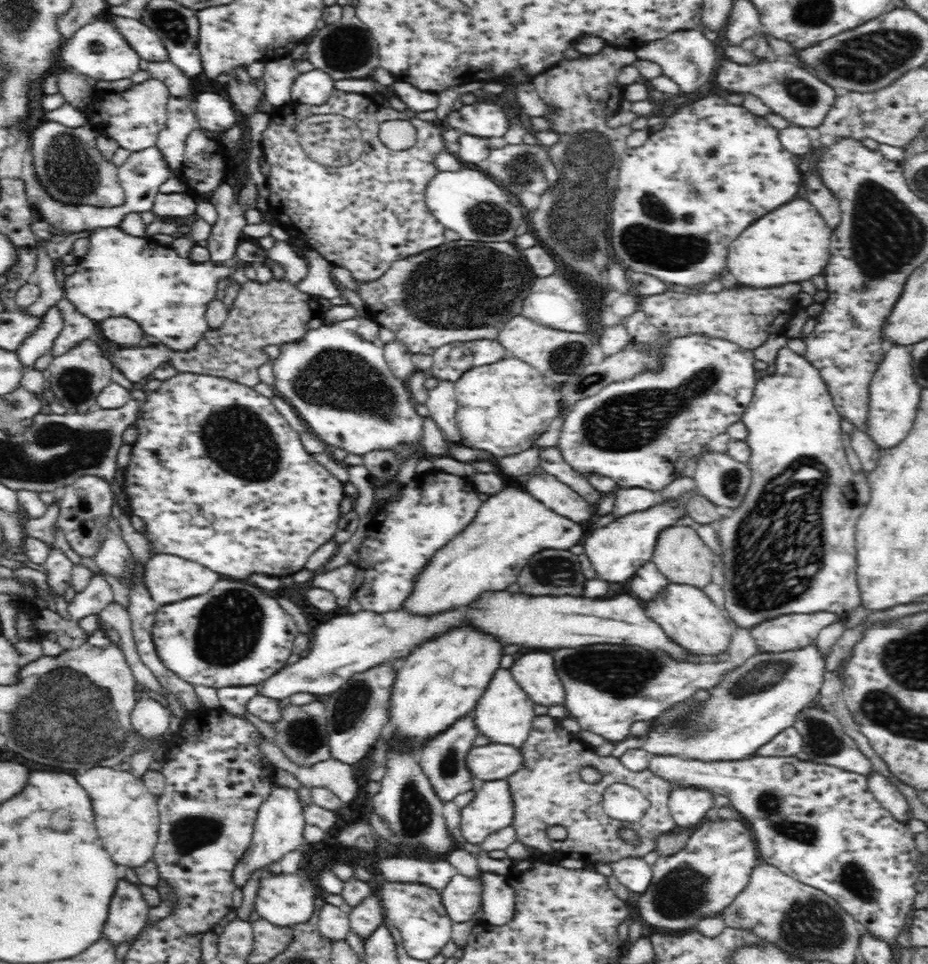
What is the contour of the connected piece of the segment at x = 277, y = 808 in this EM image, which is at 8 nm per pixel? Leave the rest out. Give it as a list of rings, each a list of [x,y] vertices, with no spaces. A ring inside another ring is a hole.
[[[274,781],[270,784],[270,794],[260,804],[253,828],[253,837],[249,849],[242,855],[233,870],[233,882],[243,887],[253,871],[280,861],[284,854],[298,849],[305,838],[305,826],[308,825],[304,814],[305,805],[300,794],[290,786],[282,786]]]

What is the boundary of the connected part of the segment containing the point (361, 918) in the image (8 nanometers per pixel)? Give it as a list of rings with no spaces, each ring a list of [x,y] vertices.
[[[373,894],[366,895],[362,902],[348,909],[351,930],[362,939],[372,934],[384,924],[383,906],[381,900]]]

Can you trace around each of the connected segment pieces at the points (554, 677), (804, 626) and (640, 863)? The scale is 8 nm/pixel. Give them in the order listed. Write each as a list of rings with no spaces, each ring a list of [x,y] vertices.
[[[532,652],[514,662],[510,675],[535,704],[564,704],[564,689],[560,684],[554,658],[546,652]]]
[[[818,611],[812,614],[789,614],[758,625],[751,635],[764,653],[793,653],[815,644],[820,630],[838,624],[845,614]]]
[[[626,857],[610,863],[612,874],[632,892],[644,892],[651,883],[651,866],[643,858]]]

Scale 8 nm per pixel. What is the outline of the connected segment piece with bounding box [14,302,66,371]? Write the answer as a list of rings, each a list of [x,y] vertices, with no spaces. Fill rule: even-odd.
[[[54,302],[46,312],[39,318],[38,327],[34,328],[30,335],[26,336],[20,346],[14,350],[22,369],[35,369],[34,364],[38,358],[46,356],[48,350],[53,347],[54,341],[64,330],[65,314],[59,302]]]

